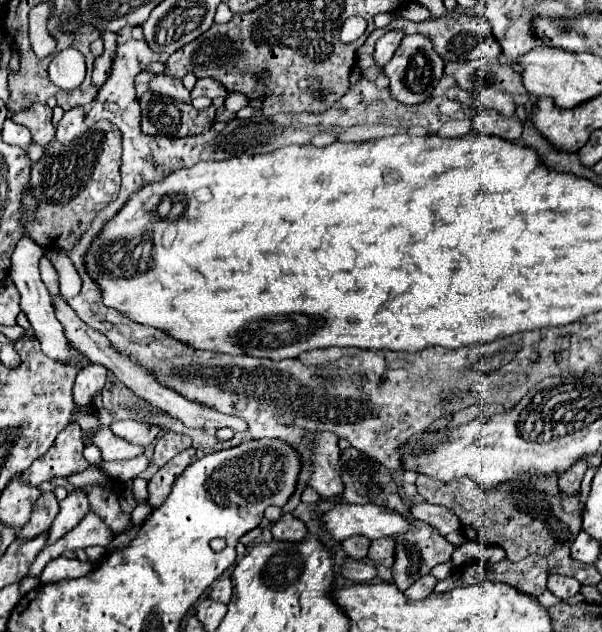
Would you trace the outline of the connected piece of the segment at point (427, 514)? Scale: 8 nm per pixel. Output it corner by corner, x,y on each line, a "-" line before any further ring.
417,502
417,504
413,504
413,506
409,508
409,512
411,512
417,520
427,522
427,524
431,524
433,528
437,528
437,532
439,532
441,536
447,536
449,532
461,528
459,518
457,518
449,508
443,508
443,506
437,506
437,504

